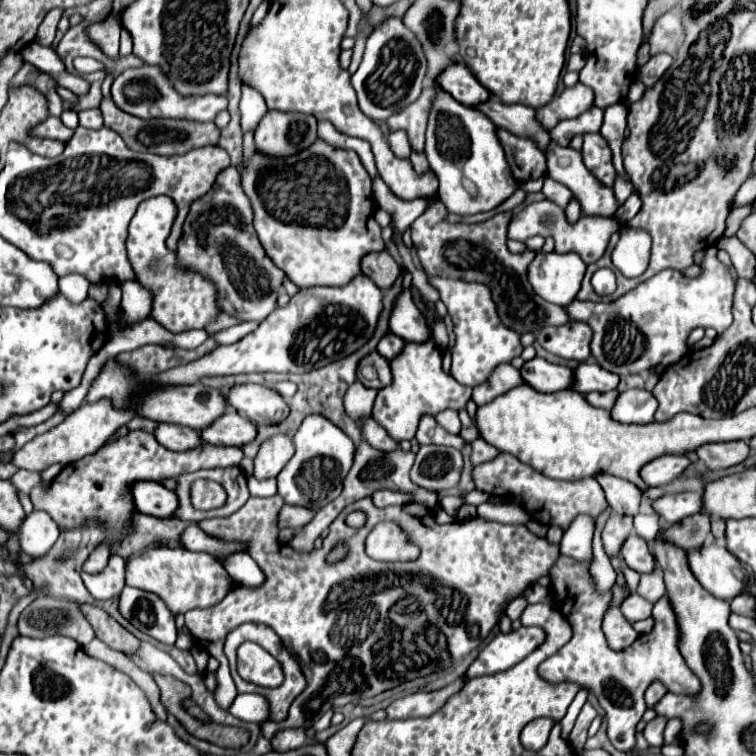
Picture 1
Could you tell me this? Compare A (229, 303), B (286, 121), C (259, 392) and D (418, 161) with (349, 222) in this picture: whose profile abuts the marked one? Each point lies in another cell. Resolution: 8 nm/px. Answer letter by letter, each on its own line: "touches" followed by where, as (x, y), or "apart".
A: touches (255, 228)
B: touches (285, 157)
C: apart
D: apart

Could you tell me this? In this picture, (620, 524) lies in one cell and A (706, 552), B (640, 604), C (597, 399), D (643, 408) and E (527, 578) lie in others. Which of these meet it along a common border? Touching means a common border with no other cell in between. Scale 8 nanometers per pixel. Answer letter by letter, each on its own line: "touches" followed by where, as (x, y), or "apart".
A: apart
B: apart
C: apart
D: apart
E: apart

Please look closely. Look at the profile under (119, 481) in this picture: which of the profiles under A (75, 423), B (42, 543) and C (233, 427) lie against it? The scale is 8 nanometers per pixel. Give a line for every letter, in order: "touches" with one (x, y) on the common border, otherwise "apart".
A: touches (86, 455)
B: touches (50, 516)
C: touches (222, 445)

